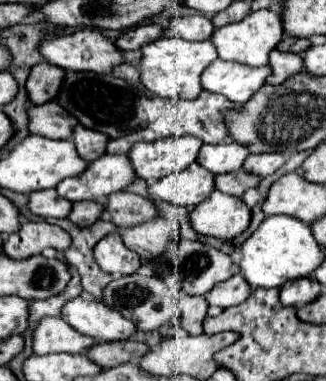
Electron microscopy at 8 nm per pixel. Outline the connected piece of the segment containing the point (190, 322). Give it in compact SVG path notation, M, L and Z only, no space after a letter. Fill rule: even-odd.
M180 294L176 298L176 308L178 308L178 326L184 328L190 336L200 336L202 334L202 320L208 310L208 302L204 296L188 296Z

